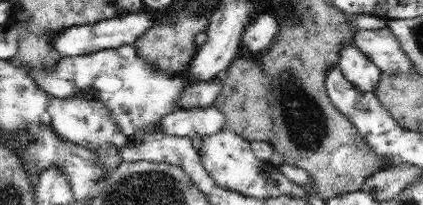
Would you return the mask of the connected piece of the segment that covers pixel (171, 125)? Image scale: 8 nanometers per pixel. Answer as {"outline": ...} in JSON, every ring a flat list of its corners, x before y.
{"outline":[[217,105,191,107,171,111,156,124,159,131,178,137,200,136,207,138,225,127,225,115,217,109]]}

